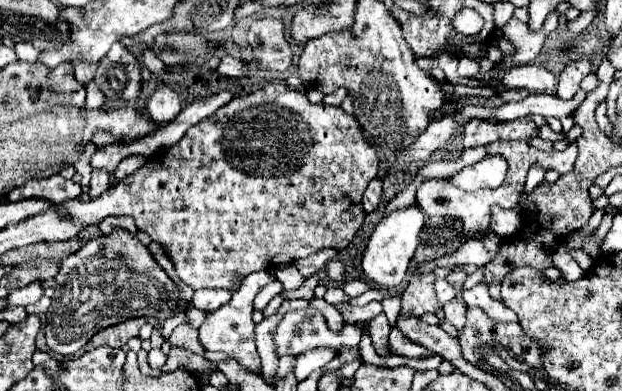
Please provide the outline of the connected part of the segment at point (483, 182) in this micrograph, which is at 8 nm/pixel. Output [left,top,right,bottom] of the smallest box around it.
[449,155,509,193]

